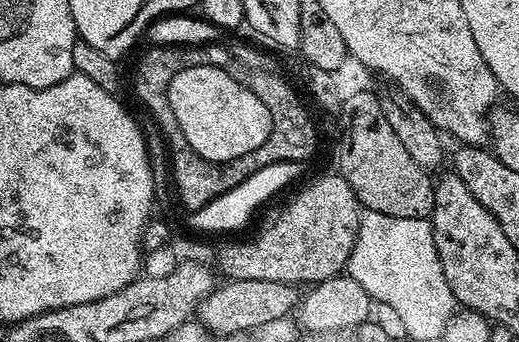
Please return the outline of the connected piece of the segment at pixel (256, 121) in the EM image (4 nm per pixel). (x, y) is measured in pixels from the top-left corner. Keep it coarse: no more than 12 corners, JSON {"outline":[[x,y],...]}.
{"outline":[[226,67],[169,81],[185,141],[211,163],[253,153],[267,104]]}

